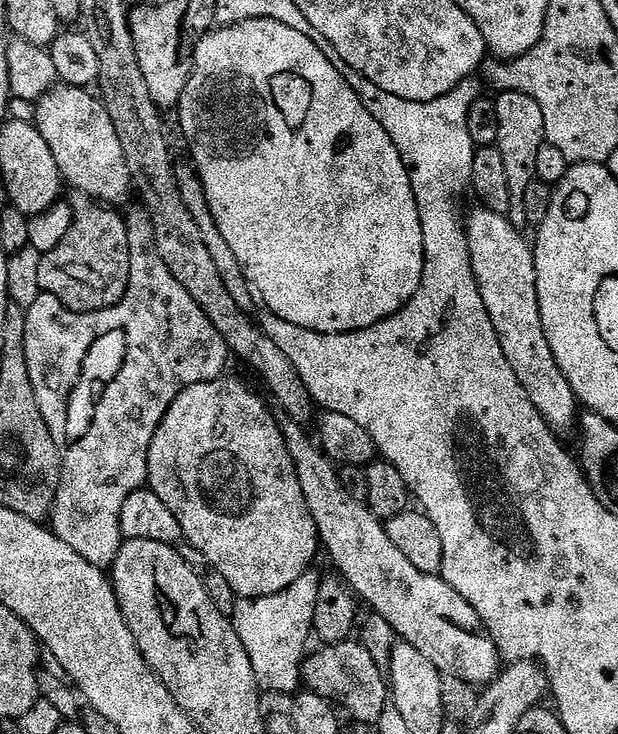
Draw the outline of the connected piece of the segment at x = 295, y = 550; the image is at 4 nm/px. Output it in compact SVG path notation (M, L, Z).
M203 380L178 394L178 398L168 407L168 412L162 418L158 430L148 447L148 479L147 487L161 503L167 501L171 505L176 519L180 523L185 537L192 539L200 547L200 552L228 579L228 584L244 598L259 598L273 596L286 591L296 579L309 571L308 563L316 556L316 543L318 537L316 528L312 524L307 512L304 510L304 498L300 495L300 481L296 479L294 465L290 455L290 448L284 439L281 425L272 421L270 413L264 409L264 404L256 400L256 396L240 380Z

